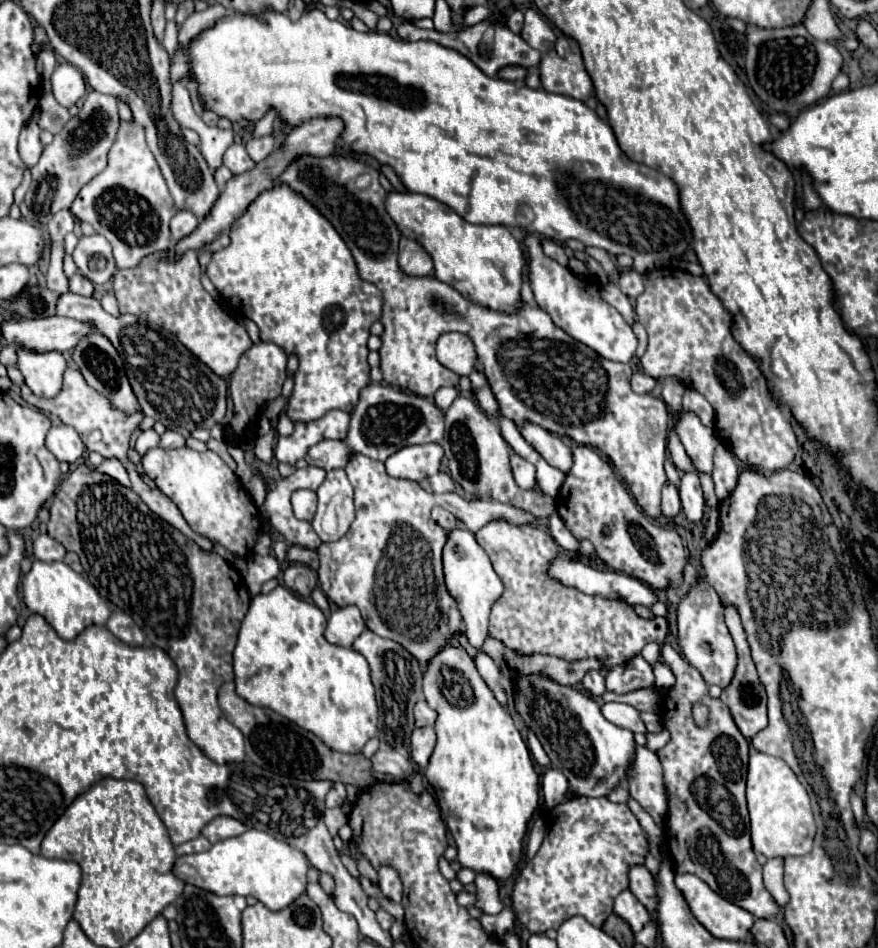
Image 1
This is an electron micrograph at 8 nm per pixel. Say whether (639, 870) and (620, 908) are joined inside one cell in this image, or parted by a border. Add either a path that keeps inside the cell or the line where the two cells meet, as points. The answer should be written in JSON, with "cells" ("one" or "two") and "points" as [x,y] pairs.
{"cells":"two","points":[[628,889],[635,895],[635,898],[637,898],[637,900],[641,902],[643,906],[645,906],[645,908],[649,911],[649,914],[654,916]]}

